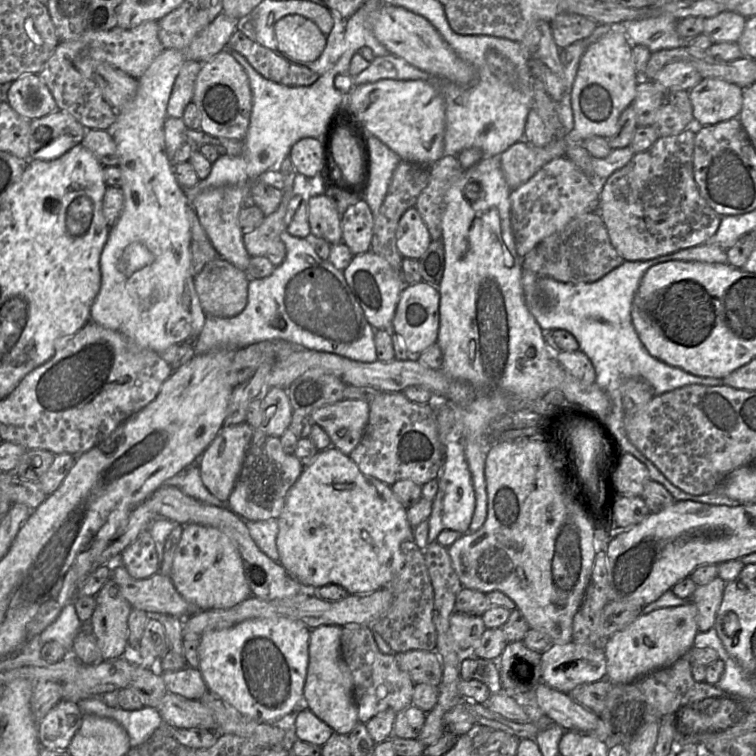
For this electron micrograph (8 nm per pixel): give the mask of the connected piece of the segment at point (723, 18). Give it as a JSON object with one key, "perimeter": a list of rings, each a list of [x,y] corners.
{"perimeter":[[[723,11],[704,19],[702,33],[713,43],[737,43],[745,27],[746,18],[736,12]]]}

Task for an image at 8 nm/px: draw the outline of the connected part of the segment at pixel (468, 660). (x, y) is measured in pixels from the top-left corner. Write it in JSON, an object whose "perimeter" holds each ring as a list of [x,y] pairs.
{"perimeter":[[[465,653],[459,665],[460,678],[463,680],[478,680],[484,683],[491,694],[502,691],[499,665],[497,661],[487,660]]]}

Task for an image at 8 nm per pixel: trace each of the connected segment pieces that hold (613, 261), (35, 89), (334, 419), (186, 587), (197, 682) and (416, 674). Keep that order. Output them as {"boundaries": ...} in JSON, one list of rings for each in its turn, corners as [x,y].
{"boundaries":[[[[591,212],[573,218],[564,228],[542,240],[523,258],[523,269],[564,283],[593,283],[623,261],[610,241],[601,216]]],[[[27,74],[5,88],[5,99],[22,117],[34,120],[58,109],[47,85],[38,74]]],[[[343,399],[318,408],[309,417],[328,434],[332,446],[349,455],[363,436],[369,414],[368,402]]],[[[183,525],[171,580],[179,594],[198,611],[231,608],[251,596],[238,549],[225,533],[210,526]]],[[[186,666],[178,671],[161,672],[168,692],[191,700],[199,700],[207,691],[207,685],[198,668]]],[[[410,650],[396,653],[396,661],[399,667],[406,672],[414,684],[424,683],[438,688],[443,678],[443,665],[436,651]]]]}

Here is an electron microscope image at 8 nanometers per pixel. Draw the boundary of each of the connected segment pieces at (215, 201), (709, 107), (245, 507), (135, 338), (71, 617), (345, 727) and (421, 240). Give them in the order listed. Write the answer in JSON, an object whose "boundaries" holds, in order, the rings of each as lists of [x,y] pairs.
{"boundaries":[[[[227,185],[210,188],[199,193],[192,201],[192,206],[199,218],[208,239],[217,253],[239,270],[245,272],[249,266],[251,256],[247,252],[244,242],[244,232],[240,227],[238,215],[246,206],[253,206],[248,194],[248,186]]],[[[703,78],[688,94],[695,127],[736,118],[742,109],[743,89],[721,79]]],[[[254,430],[237,481],[227,501],[228,508],[243,520],[260,521],[278,518],[286,495],[301,475],[304,466],[293,455],[284,452],[280,437]]],[[[225,14],[218,15],[183,49],[164,49],[146,72],[138,79],[133,99],[117,110],[117,119],[107,130],[113,136],[121,170],[121,190],[124,206],[116,223],[110,228],[108,239],[100,256],[101,286],[91,306],[90,320],[120,332],[130,342],[158,354],[173,344],[180,344],[190,336],[199,336],[206,315],[201,307],[191,273],[191,223],[189,201],[178,183],[174,167],[165,151],[164,123],[173,85],[181,67],[187,61],[206,62],[225,50],[234,32],[237,20]]],[[[69,602],[57,619],[39,635],[42,645],[46,642],[57,641],[72,655],[74,640],[83,624],[85,623],[82,623],[77,616],[74,603]]],[[[323,625],[311,630],[303,707],[328,724],[335,733],[348,735],[359,720],[352,674],[341,656],[341,634],[342,627],[337,625]]],[[[415,207],[404,212],[396,230],[397,249],[404,258],[419,260],[432,242],[429,230]]]]}

